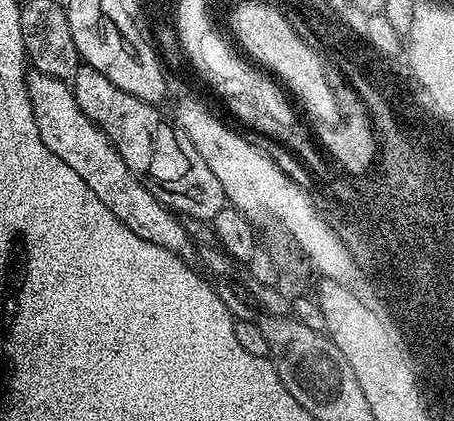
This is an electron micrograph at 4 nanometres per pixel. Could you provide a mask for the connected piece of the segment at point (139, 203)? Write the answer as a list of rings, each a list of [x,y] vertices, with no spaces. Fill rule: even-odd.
[[[33,70],[26,75],[25,85],[35,114],[35,126],[39,126],[39,138],[43,138],[43,146],[55,154],[55,158],[63,158],[87,186],[95,193],[95,198],[119,218],[139,238],[155,242],[167,250],[180,256],[182,260],[192,261],[195,256],[193,239],[184,229],[183,220],[151,194],[145,187],[144,180],[137,176],[123,162],[116,146],[109,141],[107,134],[79,110],[79,102],[75,98],[72,87],[64,79],[52,77],[51,74]]]

